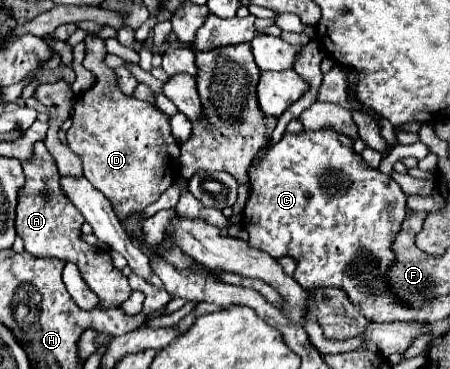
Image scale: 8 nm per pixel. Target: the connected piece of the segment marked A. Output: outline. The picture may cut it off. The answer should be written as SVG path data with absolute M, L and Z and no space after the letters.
M42 141L36 143L32 161L22 163L22 169L26 175L26 183L18 193L16 233L24 239L24 249L36 257L56 257L62 261L72 261L80 269L80 275L88 289L98 295L100 309L112 309L124 303L132 293L128 279L120 269L112 265L112 259L102 259L102 251L82 239L84 215L72 205L72 201L68 201L68 197L64 197L56 163Z

